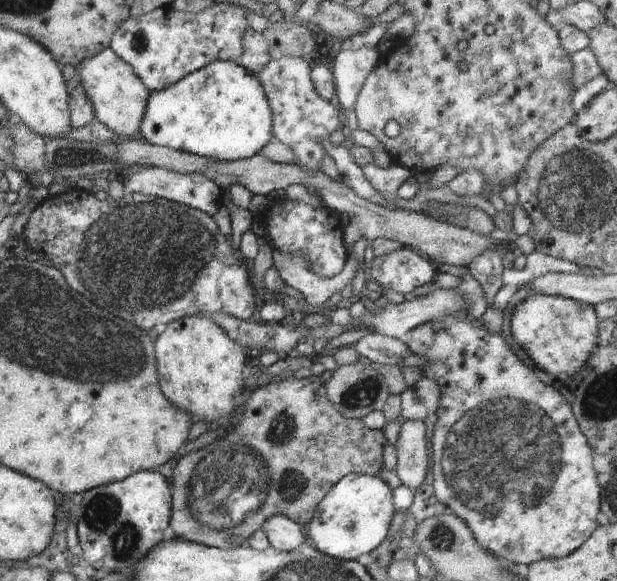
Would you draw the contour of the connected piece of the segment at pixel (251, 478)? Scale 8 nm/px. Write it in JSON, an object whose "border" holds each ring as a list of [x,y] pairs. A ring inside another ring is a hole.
{"border":[[[310,375],[305,379],[288,379],[283,381],[271,382],[268,386],[251,392],[246,398],[242,406],[243,413],[239,418],[239,422],[232,426],[232,430],[228,430],[226,436],[226,444],[214,444],[208,450],[199,450],[189,455],[183,456],[177,464],[175,464],[174,474],[172,476],[172,484],[174,484],[174,492],[172,492],[172,510],[170,530],[168,534],[175,534],[184,541],[200,543],[209,547],[221,549],[231,549],[232,547],[244,544],[262,523],[272,515],[284,515],[291,521],[306,527],[313,517],[313,510],[316,505],[324,498],[325,494],[337,483],[350,473],[360,473],[361,475],[375,475],[383,464],[383,448],[388,441],[384,437],[382,429],[370,429],[366,427],[360,419],[346,418],[340,414],[339,410],[330,402],[326,392],[326,382],[320,379],[320,376]]]}

